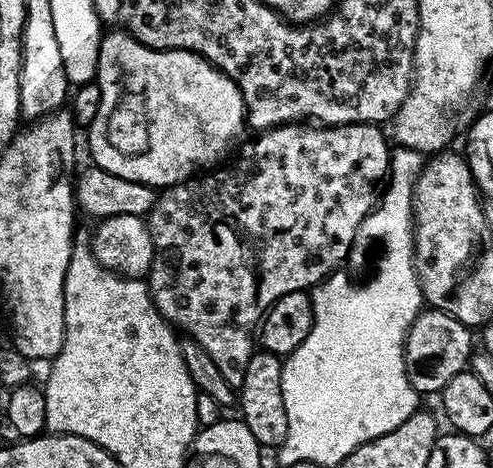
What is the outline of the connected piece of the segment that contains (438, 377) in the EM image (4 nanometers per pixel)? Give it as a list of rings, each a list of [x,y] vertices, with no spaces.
[[[424,309],[407,329],[407,341],[403,343],[403,359],[411,387],[420,396],[438,395],[463,370],[468,369],[473,353],[472,327],[440,310]]]

